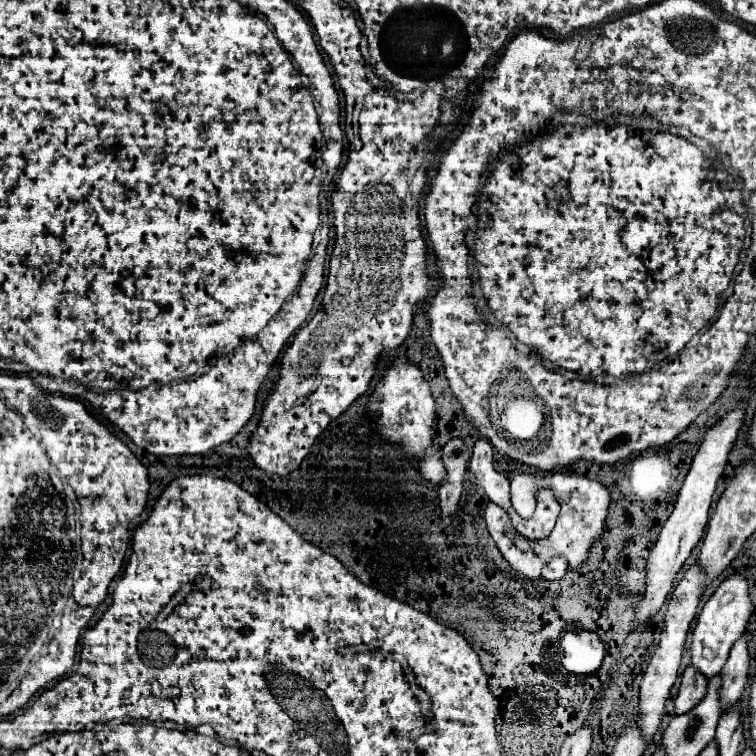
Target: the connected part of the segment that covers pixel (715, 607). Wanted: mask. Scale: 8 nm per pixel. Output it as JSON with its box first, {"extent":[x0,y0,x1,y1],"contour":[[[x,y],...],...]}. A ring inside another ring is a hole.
{"extent":[690,574,752,680],"contour":[[[734,574],[728,580],[724,580],[720,588],[712,594],[712,598],[704,604],[696,620],[696,628],[692,632],[690,654],[692,654],[692,666],[708,680],[720,674],[720,668],[724,668],[734,642],[746,632],[750,614],[752,614],[752,602],[748,596],[748,582],[740,574]]]}

